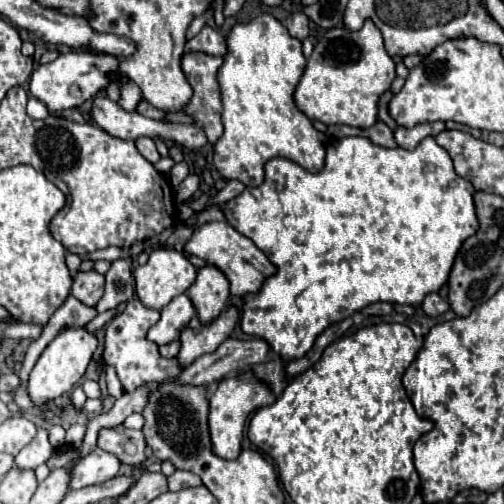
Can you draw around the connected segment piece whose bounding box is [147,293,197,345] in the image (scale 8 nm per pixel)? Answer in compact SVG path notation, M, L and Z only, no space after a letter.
M183 293L177 295L167 307L161 309L161 319L149 329L147 339L157 343L157 345L165 345L171 343L179 337L181 329L187 327L187 323L197 315L191 299Z

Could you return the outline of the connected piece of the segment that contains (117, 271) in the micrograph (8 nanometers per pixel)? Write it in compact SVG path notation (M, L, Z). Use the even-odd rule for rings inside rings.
M121 257L117 261L111 263L105 279L105 295L101 297L99 305L97 305L97 311L105 311L105 309L111 309L111 307L119 307L121 303L133 299L135 295L135 281L133 281L133 275L131 275L131 267L133 267L133 261L131 257Z

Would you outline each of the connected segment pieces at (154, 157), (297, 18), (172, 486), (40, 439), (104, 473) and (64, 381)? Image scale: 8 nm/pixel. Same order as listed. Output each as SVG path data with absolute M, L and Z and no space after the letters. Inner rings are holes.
M139 137L137 141L137 149L139 149L139 153L147 159L147 161L151 161L151 163L157 163L159 161L159 151L157 151L157 147L155 147L155 143L153 143L153 139L151 137Z
M301 11L289 15L283 25L287 27L289 35L291 35L291 37L297 37L299 41L303 41L303 39L309 35L309 19L307 19L307 15L301 13Z
M175 471L169 477L169 491L179 491L185 487L199 487L199 485L201 485L201 479L189 471Z
M37 427L37 435L33 437L33 441L21 449L21 453L15 457L15 465L17 467L37 467L41 463L45 463L53 453L53 447L49 443L49 433L45 427Z
M95 449L87 457L79 459L73 469L73 479L69 483L71 489L81 489L87 485L99 485L119 475L121 463L113 453L105 453L103 449Z
M65 327L41 353L39 361L35 363L31 375L29 375L29 397L35 405L45 405L47 399L55 399L59 395L65 395L71 391L71 387L83 377L87 365L93 359L93 353L97 349L99 341L95 333L89 333L85 327Z

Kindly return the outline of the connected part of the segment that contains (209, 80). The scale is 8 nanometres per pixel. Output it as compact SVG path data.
M207 53L183 55L183 73L193 87L193 99L183 109L195 117L195 125L203 127L209 143L215 143L221 133L221 91L217 83L217 71L223 65L223 57L213 57Z

